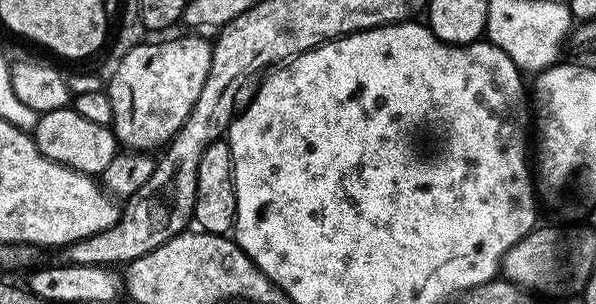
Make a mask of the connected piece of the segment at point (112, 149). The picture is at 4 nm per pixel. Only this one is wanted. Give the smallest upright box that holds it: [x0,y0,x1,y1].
[31,107,119,175]

